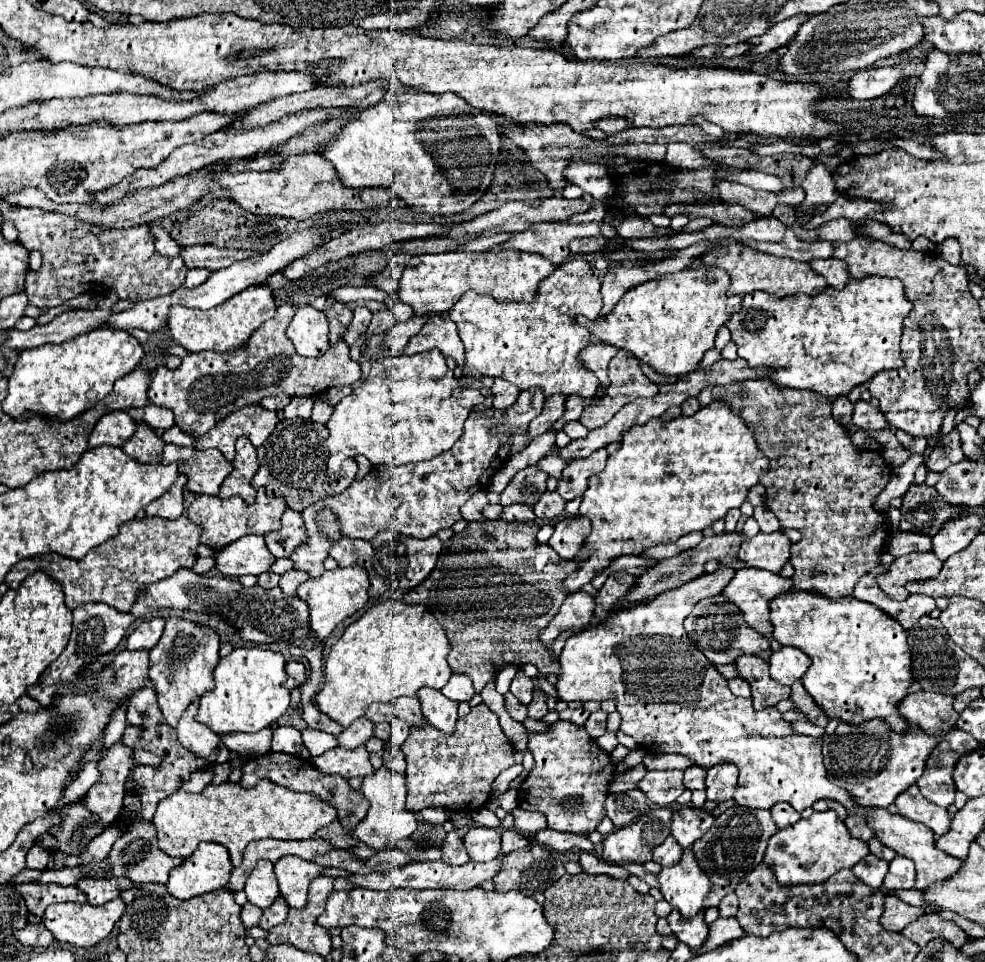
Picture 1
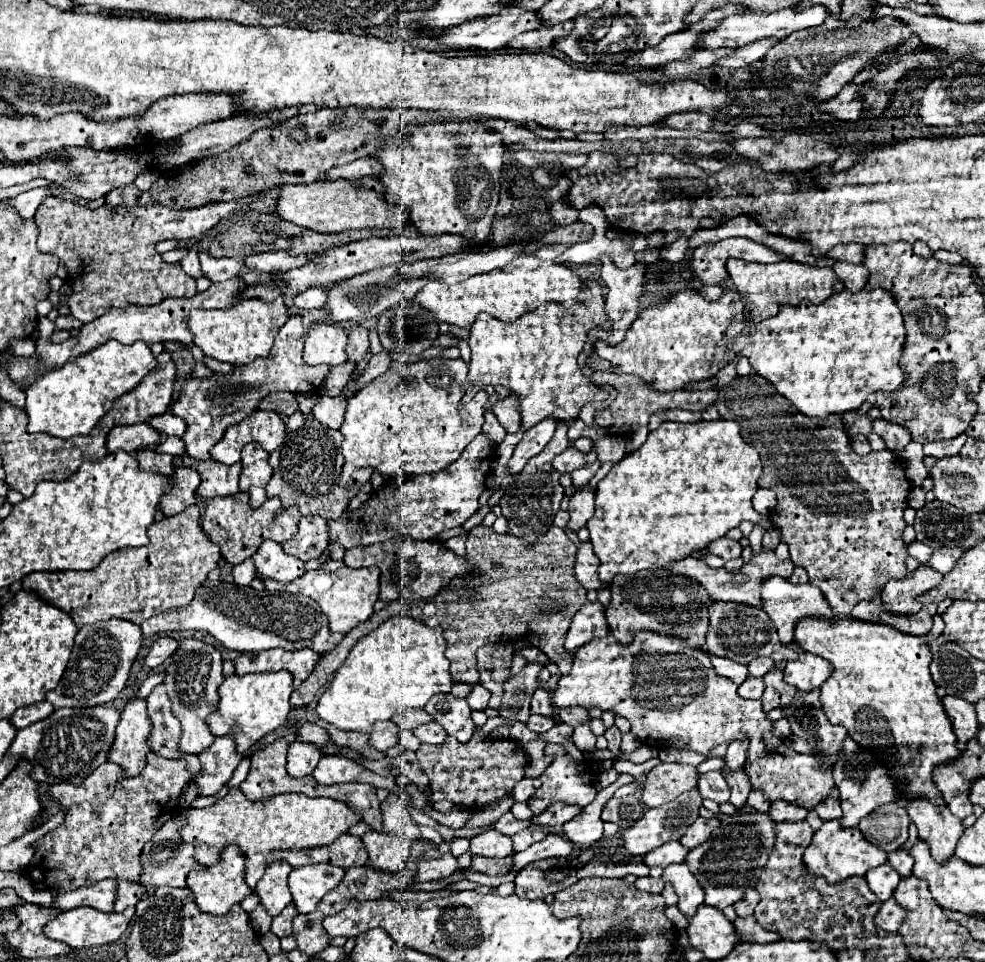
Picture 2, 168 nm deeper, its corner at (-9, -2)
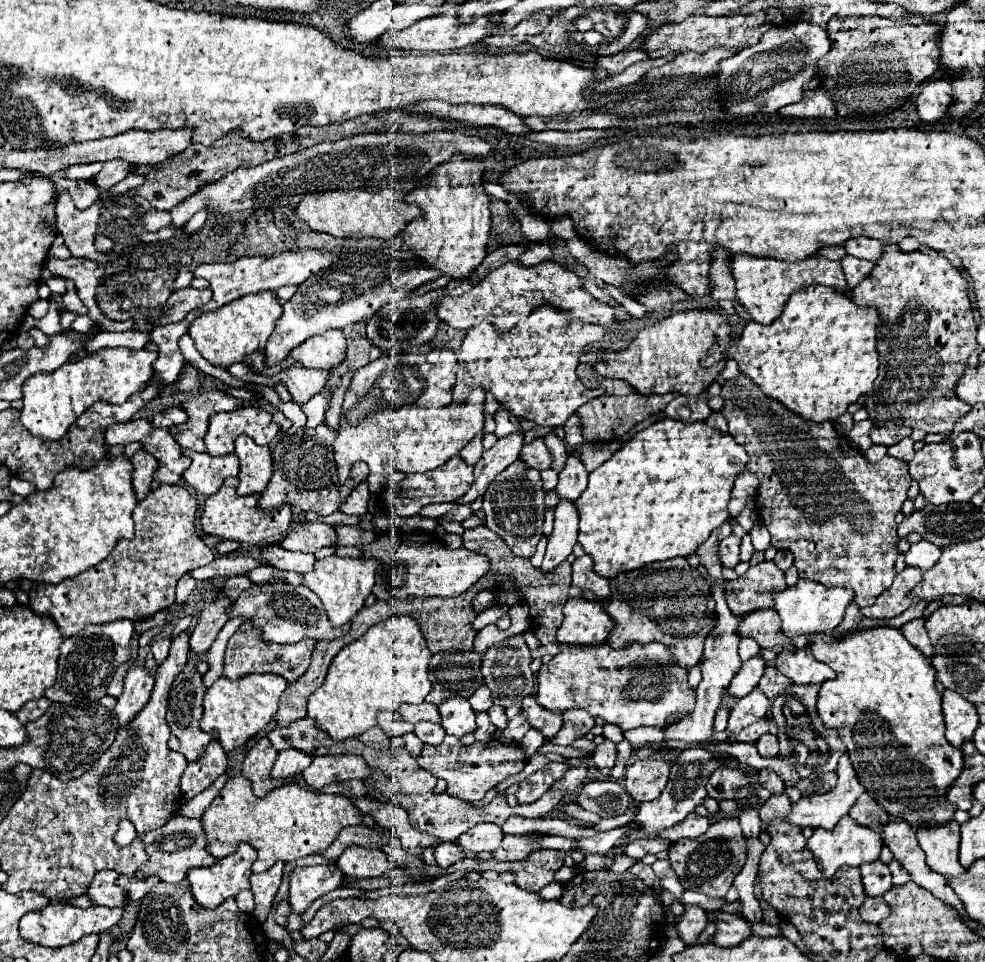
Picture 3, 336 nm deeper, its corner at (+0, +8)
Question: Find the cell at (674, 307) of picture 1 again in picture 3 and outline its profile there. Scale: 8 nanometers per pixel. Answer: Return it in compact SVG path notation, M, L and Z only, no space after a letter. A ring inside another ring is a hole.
M699 308L671 314L663 320L647 324L641 328L629 346L619 350L601 352L601 362L595 370L607 378L621 378L629 382L641 394L665 394L665 392L681 392L695 396L701 390L709 388L709 384L717 378L719 370L725 362L717 362L711 368L701 366L701 358L707 354L715 340L717 328L725 322L723 314L715 308Z

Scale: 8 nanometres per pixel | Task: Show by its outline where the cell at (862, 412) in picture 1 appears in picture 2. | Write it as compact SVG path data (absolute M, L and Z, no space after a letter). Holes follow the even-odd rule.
M876 420L872 430L886 442L886 448L892 452L902 452L906 448L906 444L912 440L910 432L904 426L886 422L886 420Z

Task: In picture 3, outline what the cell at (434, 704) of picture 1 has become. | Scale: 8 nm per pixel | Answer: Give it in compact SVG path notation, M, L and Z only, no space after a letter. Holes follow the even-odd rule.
M453 698L453 700L443 700L437 706L441 714L441 726L445 728L447 734L451 736L465 736L467 732L473 732L477 728L475 724L475 712L469 706L465 698Z

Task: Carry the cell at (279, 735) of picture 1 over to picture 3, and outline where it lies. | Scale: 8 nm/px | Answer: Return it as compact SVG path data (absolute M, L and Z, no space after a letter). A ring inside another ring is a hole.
M287 748L285 752L279 752L277 762L271 770L271 776L273 778L293 778L295 774L303 772L311 764L311 760L313 758L309 754L295 750L295 748Z

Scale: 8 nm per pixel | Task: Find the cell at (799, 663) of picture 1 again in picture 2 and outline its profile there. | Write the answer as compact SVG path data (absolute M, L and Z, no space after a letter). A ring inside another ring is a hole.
M802 652L798 660L792 660L784 668L784 678L788 684L796 686L798 690L810 692L814 688L820 688L830 676L834 668L824 658L818 658L810 652Z

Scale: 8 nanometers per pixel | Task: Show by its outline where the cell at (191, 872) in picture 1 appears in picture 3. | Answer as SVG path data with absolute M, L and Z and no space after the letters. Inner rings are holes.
M239 844L237 850L213 866L193 868L187 872L191 892L203 908L217 908L225 898L237 896L241 890L249 888L251 864L257 852L249 844Z

